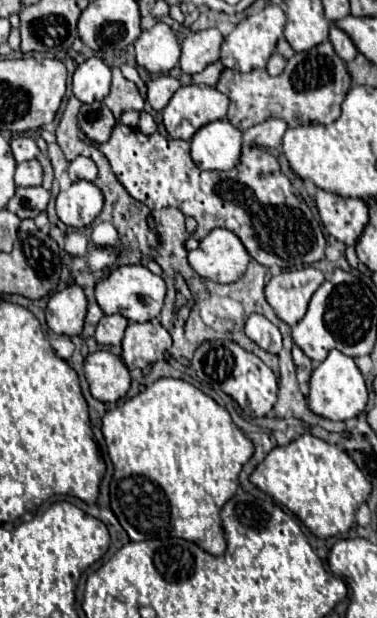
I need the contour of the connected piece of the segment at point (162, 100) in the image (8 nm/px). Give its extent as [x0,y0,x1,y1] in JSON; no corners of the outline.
[147,76,179,112]

